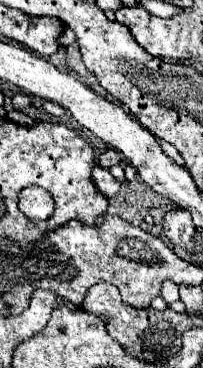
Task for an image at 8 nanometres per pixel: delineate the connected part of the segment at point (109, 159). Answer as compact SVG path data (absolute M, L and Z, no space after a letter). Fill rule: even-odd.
M106 149L100 157L98 157L98 165L100 167L114 167L114 165L118 165L120 163L120 153L118 151L114 151L114 149Z

